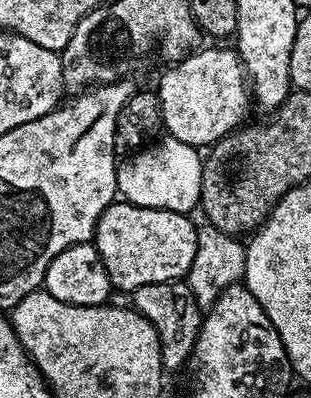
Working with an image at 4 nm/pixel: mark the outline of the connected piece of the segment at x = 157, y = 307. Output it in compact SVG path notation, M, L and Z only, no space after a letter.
M171 279L161 283L142 285L137 291L131 292L130 299L132 299L130 300L131 306L140 314L145 315L158 333L165 372L172 373L183 363L187 364L202 322L202 308L195 300L188 282Z

